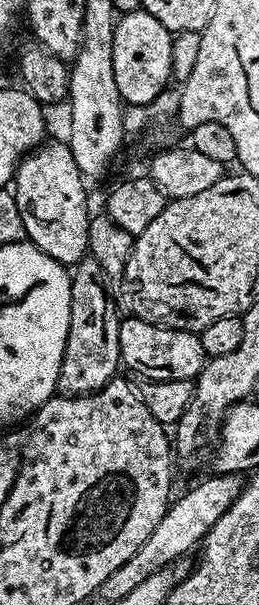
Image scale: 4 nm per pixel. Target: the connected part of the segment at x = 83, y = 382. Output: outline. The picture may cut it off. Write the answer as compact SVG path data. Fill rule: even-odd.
M89 256L73 267L70 276L70 323L68 340L60 364L58 390L63 395L91 394L108 384L119 373L120 313L110 299L108 283L100 264Z

